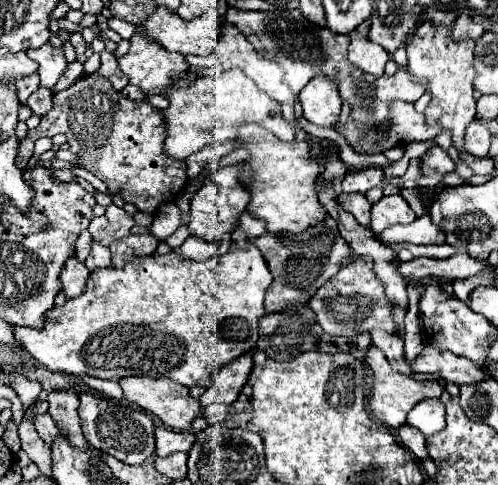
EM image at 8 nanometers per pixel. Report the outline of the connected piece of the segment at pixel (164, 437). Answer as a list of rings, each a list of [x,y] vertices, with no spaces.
[[[156,428],[154,436],[156,436],[156,454],[162,458],[180,450],[188,452],[196,440],[192,430],[178,432],[178,430],[168,430],[168,428]]]

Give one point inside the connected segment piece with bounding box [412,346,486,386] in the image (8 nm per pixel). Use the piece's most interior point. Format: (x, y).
(431, 360)

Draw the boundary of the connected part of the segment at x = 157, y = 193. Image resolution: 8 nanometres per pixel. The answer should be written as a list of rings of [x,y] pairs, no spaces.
[[[82,74],[78,82],[74,82],[70,88],[54,94],[52,110],[42,116],[42,122],[36,130],[28,130],[26,138],[20,140],[18,160],[16,160],[20,170],[26,168],[26,164],[30,162],[34,154],[34,142],[38,140],[38,132],[40,136],[64,134],[68,138],[70,150],[78,154],[80,164],[88,168],[94,176],[98,176],[106,184],[110,194],[120,194],[126,202],[136,204],[142,212],[154,214],[160,204],[175,201],[178,198],[176,196],[182,194],[182,190],[187,185],[186,162],[170,160],[170,156],[166,156],[164,152],[164,140],[168,132],[166,132],[166,122],[164,122],[162,112],[150,106],[148,102],[136,102],[136,100],[126,98],[122,92],[114,90],[106,78],[98,74]]]

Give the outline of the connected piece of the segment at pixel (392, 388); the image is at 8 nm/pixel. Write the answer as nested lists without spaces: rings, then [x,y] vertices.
[[[370,346],[364,362],[368,364],[368,368],[372,370],[372,388],[370,388],[370,398],[368,398],[368,408],[372,412],[372,416],[376,420],[380,420],[382,424],[386,424],[388,428],[400,428],[406,422],[406,414],[414,408],[414,404],[418,404],[420,400],[426,398],[440,398],[442,394],[442,386],[436,380],[416,380],[404,374],[398,374],[390,368],[386,356],[382,354],[380,348]]]

